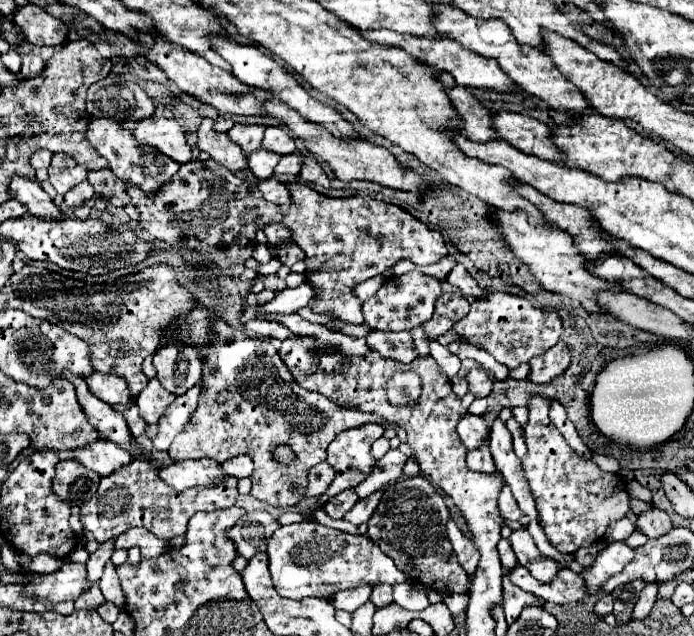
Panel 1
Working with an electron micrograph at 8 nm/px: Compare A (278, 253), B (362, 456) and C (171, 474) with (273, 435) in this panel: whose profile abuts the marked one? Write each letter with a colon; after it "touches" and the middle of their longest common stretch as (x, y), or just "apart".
A: apart
B: touches (332, 440)
C: touches (199, 458)

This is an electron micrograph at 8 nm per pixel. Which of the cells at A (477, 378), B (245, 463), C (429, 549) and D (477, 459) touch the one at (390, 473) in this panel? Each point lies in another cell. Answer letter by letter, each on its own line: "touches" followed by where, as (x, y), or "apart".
A: apart
B: apart
C: touches (393, 482)
D: apart

